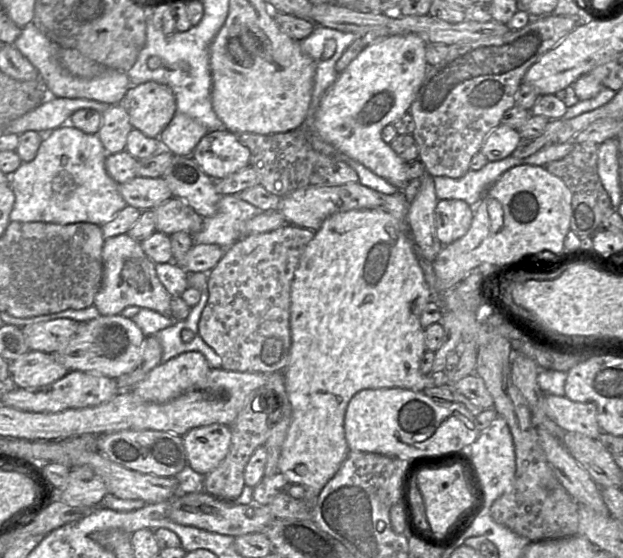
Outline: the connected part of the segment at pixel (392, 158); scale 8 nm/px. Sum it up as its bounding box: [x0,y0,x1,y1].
[313,34,427,189]

